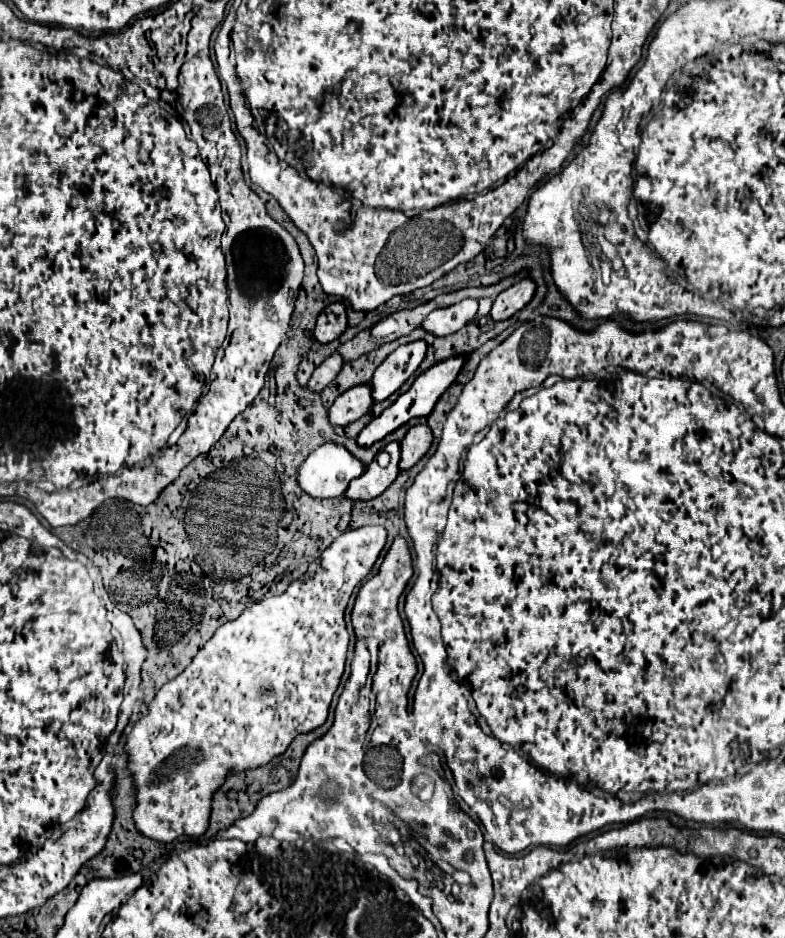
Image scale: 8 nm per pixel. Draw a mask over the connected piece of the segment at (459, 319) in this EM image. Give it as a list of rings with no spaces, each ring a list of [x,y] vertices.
[[[466,298],[458,304],[440,308],[434,314],[426,316],[422,328],[434,336],[448,336],[452,332],[458,332],[466,322],[470,322],[476,312],[478,312],[478,300]]]

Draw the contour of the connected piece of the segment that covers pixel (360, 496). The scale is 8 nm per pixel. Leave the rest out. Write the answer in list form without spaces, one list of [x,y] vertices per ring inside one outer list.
[[[390,442],[386,448],[386,452],[390,452],[390,464],[386,468],[382,468],[376,460],[372,460],[366,468],[366,472],[358,478],[350,482],[350,488],[346,490],[346,496],[350,496],[352,500],[372,500],[376,496],[380,496],[398,476],[400,468],[400,442]]]

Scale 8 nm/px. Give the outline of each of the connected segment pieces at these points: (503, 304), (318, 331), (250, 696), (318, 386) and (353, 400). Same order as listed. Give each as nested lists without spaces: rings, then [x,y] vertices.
[[[522,278],[516,284],[512,284],[508,290],[500,292],[494,300],[494,306],[490,310],[490,316],[494,320],[506,320],[520,308],[524,308],[536,294],[536,284],[530,278]]]
[[[334,302],[328,308],[322,310],[318,316],[316,328],[314,328],[314,338],[322,344],[336,340],[344,330],[348,328],[348,318],[346,318],[346,306],[342,302]]]
[[[364,526],[364,528],[356,528],[356,530],[348,530],[342,536],[338,536],[324,552],[320,558],[316,558],[310,566],[308,572],[298,578],[296,582],[292,582],[288,586],[288,590],[280,596],[274,598],[266,598],[260,600],[252,606],[248,606],[236,620],[226,622],[224,626],[220,626],[216,630],[216,634],[204,644],[204,648],[200,648],[200,652],[196,654],[196,658],[192,660],[192,664],[180,674],[176,676],[172,682],[164,684],[158,694],[154,696],[154,700],[148,706],[148,714],[142,716],[132,732],[128,734],[126,740],[126,752],[128,752],[128,770],[132,772],[134,784],[136,784],[136,798],[138,798],[138,806],[134,810],[134,822],[136,828],[148,836],[154,838],[158,842],[172,842],[178,836],[202,836],[208,828],[208,818],[210,818],[210,798],[214,794],[214,790],[218,786],[222,786],[222,780],[226,778],[228,772],[240,772],[240,770],[248,770],[248,768],[256,768],[260,764],[270,762],[274,756],[282,754],[288,744],[292,742],[292,738],[296,734],[302,732],[310,732],[314,728],[318,728],[320,724],[326,722],[328,718],[328,708],[332,702],[332,696],[340,684],[342,672],[344,672],[344,662],[346,662],[346,650],[348,650],[348,632],[346,632],[346,624],[344,624],[344,610],[348,604],[350,594],[354,592],[356,584],[366,578],[366,574],[370,572],[370,568],[374,566],[376,558],[380,556],[382,548],[386,544],[386,530],[382,526]]]
[[[334,352],[332,356],[328,356],[316,370],[314,370],[314,374],[312,374],[312,378],[308,380],[308,384],[306,384],[306,388],[310,388],[310,390],[324,390],[336,376],[338,376],[338,372],[342,370],[342,356],[338,354],[338,352]]]
[[[360,384],[336,398],[336,402],[330,406],[330,422],[336,426],[348,426],[368,414],[370,406],[374,404],[370,384]]]

